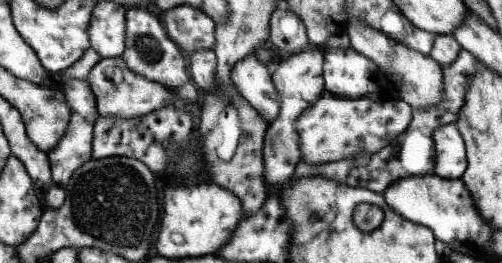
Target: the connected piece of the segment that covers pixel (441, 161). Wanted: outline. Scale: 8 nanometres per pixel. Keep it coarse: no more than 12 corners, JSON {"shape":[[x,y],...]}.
{"shape":[[454,123],[435,128],[432,173],[460,179],[466,153]]}

